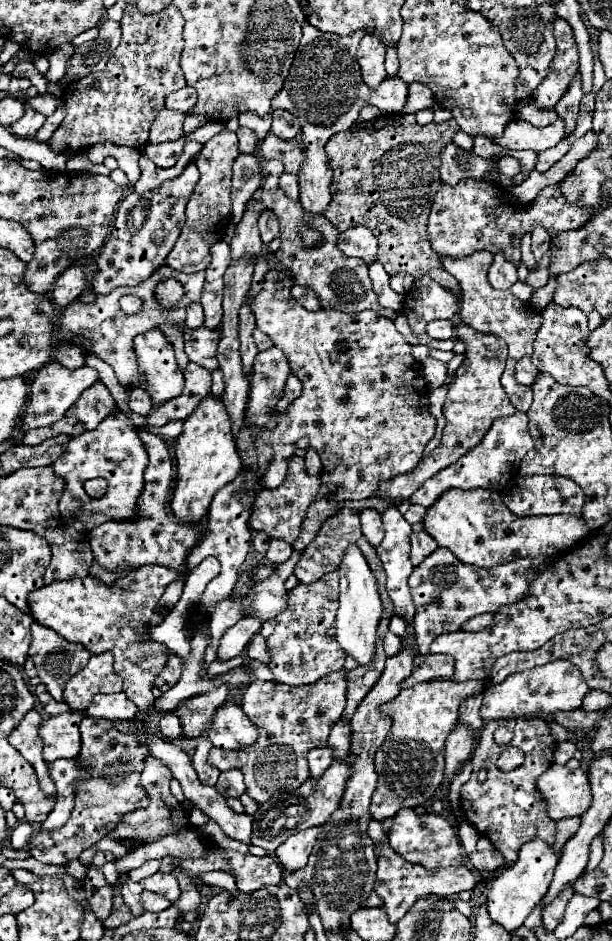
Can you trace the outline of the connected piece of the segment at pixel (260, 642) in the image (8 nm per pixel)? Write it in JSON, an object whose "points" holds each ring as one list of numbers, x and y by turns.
{"points":[[255,635,253,637,253,641,249,643,249,647,247,647,247,653,249,653,249,657,251,659,255,659,255,661,261,661,263,665,269,665,269,651,267,651,267,647,265,647,265,637,263,635]]}

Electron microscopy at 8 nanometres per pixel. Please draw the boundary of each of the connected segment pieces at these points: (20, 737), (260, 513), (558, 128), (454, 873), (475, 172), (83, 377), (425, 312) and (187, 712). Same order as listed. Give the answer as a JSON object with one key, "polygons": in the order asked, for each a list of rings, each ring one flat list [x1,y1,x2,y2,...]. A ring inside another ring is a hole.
{"polygons":[[[33,709,33,711,29,711,25,717,23,717,23,721,15,727,15,731,9,735,9,743,31,763,31,767,35,769,35,773,37,773,37,777,39,777,39,785,43,787,43,791,47,793,47,795,51,795,51,793,55,793,55,785,53,785,53,781,51,781,51,777,49,777,49,771,47,771,47,763,43,761,43,757,41,757,41,747,43,747,43,743,41,743,41,739,39,739,39,735,37,735,37,731,39,731,39,713]],[[291,457,283,485,279,485,277,489,265,489,259,493,253,515,251,515,251,529,267,533,271,539,283,539,287,543,293,543,299,537,303,515,307,513,309,505,313,503,319,487,321,487,321,479,305,473,303,459]],[[557,119,555,123,547,125,547,129,533,127,525,121,511,121,507,129,503,129,503,137,499,137,497,145,507,149,533,149,537,153,555,147,563,139,563,121]],[[383,841,383,855,379,859,377,881,379,883,375,883,375,893,381,897,391,923,397,923,413,907,413,903,419,897,427,897,431,893,437,893,439,897,449,897,449,895,457,895,461,891,471,891,477,885,473,871,469,871,467,867,449,867,449,869,439,869,435,873,435,871,429,871,419,865,409,865,403,857,399,857,389,847,389,841]],[[455,143,443,147,439,173,441,181,447,185,457,185,461,179,497,179,497,175,491,173,491,161,477,157,475,153,467,153]],[[51,361,47,365,43,365,31,383,31,393,29,393,29,403,25,409,25,417,27,417,27,431,35,429,35,427,45,427,51,425,55,421,59,421,65,411,79,399,79,395,91,387,97,381,97,371,83,365,79,369,67,369,63,365,59,365,57,361]],[[423,277,417,279,405,297,403,313,409,319,415,335,425,333,425,325,433,319,453,319,459,311,459,299,453,291,443,289,437,281]],[[221,685,219,689,213,689,211,693,191,697,183,705,179,705,179,709,175,713,181,719,183,737,203,735,209,729,215,711,225,703,227,693,229,693,229,689,225,685]]]}

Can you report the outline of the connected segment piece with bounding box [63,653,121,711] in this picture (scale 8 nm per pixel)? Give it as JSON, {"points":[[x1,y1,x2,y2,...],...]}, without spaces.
{"points":[[101,653,93,655,85,669,73,675,63,693,63,701,71,711,85,711,97,693,119,693,121,677,113,671,113,655]]}

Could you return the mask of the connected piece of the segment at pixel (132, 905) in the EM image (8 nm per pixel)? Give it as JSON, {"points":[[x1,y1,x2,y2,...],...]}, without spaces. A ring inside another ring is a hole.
{"points":[[123,875,121,881,123,881,123,893,121,893,121,895,123,895,125,905,131,909,131,915,133,915,133,917,143,915,143,913,145,913,145,909,143,909,143,901,141,901,143,885,141,885,141,883,133,883,133,881,129,881,127,875]]}

